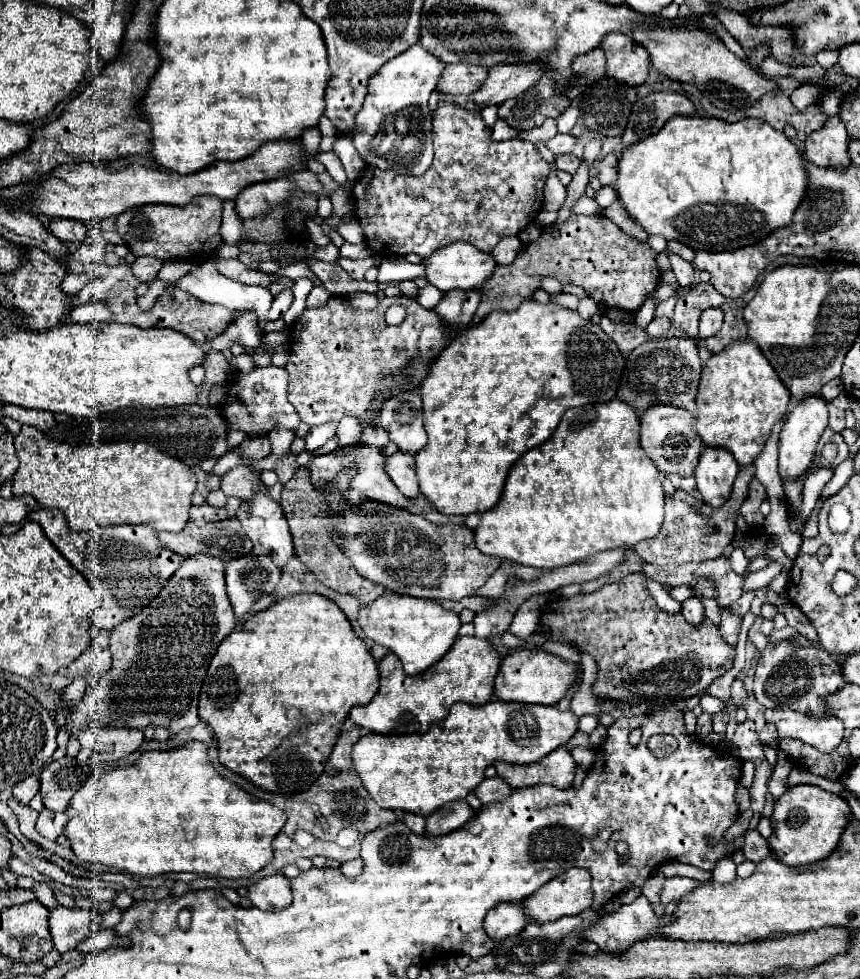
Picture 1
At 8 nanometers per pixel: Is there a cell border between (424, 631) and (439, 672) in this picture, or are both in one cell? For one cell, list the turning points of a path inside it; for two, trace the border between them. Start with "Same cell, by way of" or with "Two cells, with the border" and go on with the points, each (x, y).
Two cells, with the border (390, 652), (398, 655), (402, 662), (402, 667), (408, 675), (420, 674), (435, 662), (438, 662), (459, 637)

